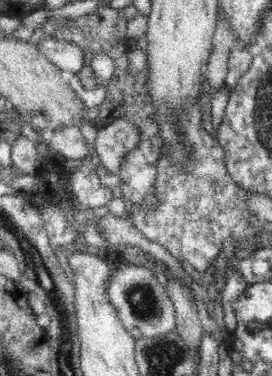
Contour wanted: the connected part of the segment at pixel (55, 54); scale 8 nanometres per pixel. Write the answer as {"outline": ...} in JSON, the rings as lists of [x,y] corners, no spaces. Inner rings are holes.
{"outline":[[[48,36],[36,47],[62,71],[77,74],[85,66],[85,53],[82,48],[74,43],[64,41],[61,37]]]}

